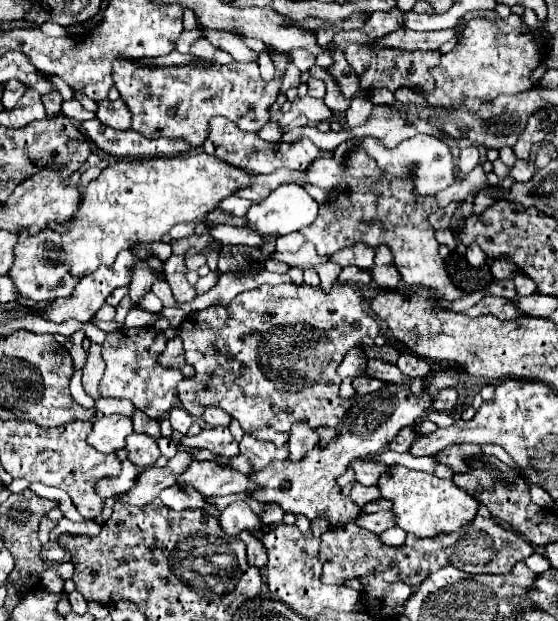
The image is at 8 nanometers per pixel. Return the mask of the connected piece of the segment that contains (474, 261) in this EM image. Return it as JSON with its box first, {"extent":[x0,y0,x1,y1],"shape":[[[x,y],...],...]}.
{"extent":[466,244,486,266],"shape":[[[468,244],[466,246],[466,258],[472,266],[482,266],[486,262],[486,256],[478,244]]]}

